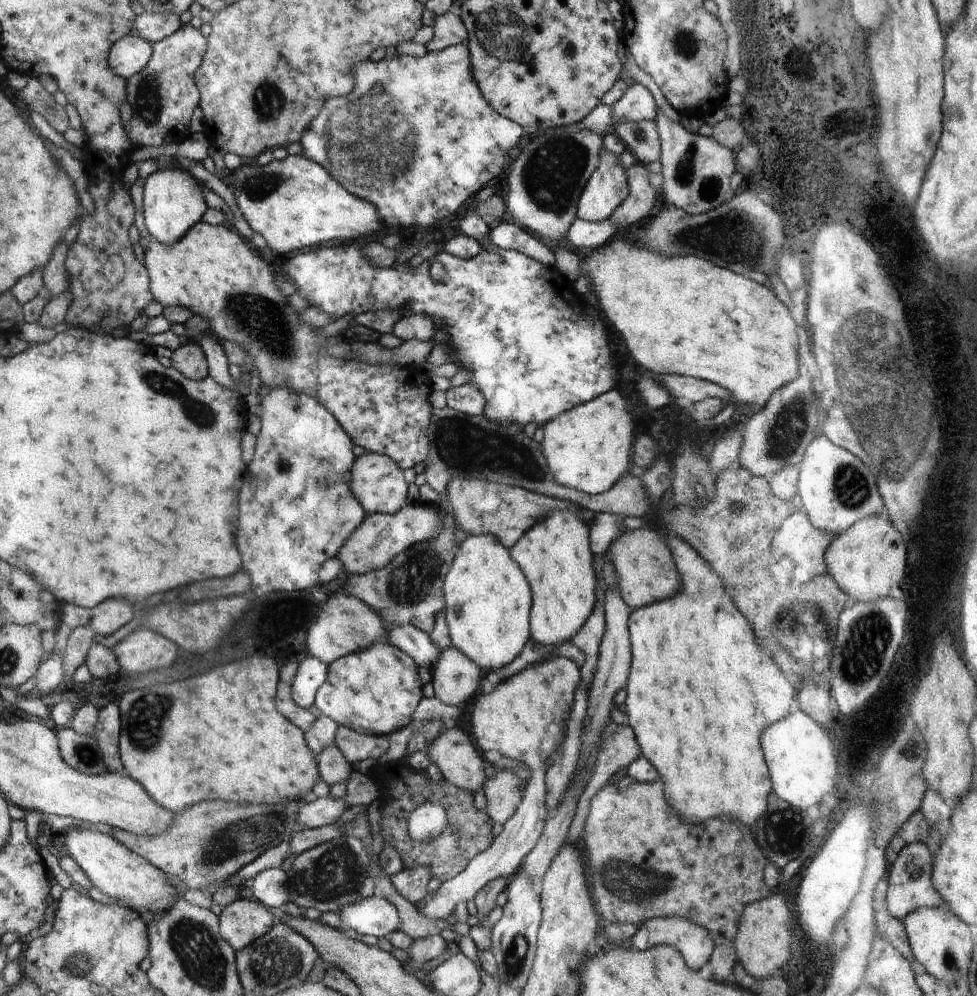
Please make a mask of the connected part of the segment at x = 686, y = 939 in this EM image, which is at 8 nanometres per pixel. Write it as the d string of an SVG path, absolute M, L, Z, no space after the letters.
M679 916L645 920L638 926L632 942L636 950L646 950L656 945L673 946L692 970L704 966L715 947L710 933L703 926Z

